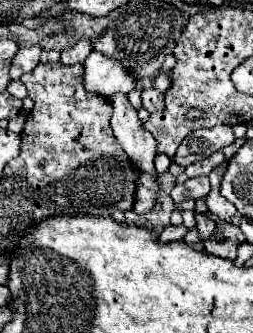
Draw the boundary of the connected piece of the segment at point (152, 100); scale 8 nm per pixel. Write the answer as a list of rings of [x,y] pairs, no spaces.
[[[146,88],[142,92],[142,108],[146,108],[150,114],[162,110],[164,108],[164,94],[154,88]]]

